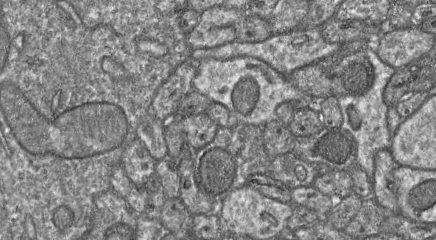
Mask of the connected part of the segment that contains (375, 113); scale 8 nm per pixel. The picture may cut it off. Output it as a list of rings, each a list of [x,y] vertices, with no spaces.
[[[375,45],[367,46],[363,51],[374,70],[372,86],[363,94],[355,96],[338,96],[338,103],[342,113],[341,128],[348,131],[356,141],[356,166],[361,167],[373,184],[375,170],[374,157],[381,149],[390,149],[391,133],[388,127],[388,105],[384,100],[384,90],[396,69],[381,61],[375,51]]]

